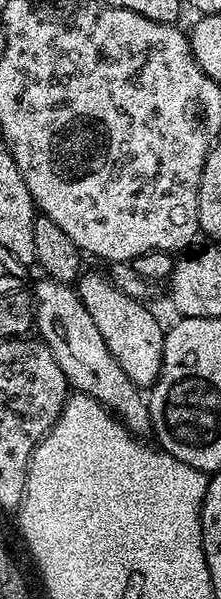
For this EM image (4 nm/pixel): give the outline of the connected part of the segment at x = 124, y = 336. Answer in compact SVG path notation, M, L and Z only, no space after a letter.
M84 271L77 281L77 291L97 330L101 330L101 338L105 346L109 346L109 354L117 358L117 366L125 370L127 379L132 380L136 388L150 389L161 374L164 325L159 325L158 318L147 309L144 301L129 298L129 294L123 294L113 286L110 275Z

